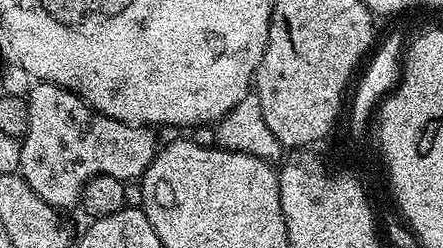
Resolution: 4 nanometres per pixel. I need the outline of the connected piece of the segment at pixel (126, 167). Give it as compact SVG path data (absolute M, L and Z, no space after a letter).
M41 80L33 83L30 94L28 93L28 132L20 140L22 143L22 151L20 152L20 164L18 169L21 173L22 179L32 188L32 192L36 192L36 196L40 196L50 206L59 212L67 212L73 206L79 205L82 197L82 187L85 186L88 180L92 180L97 174L104 176L112 176L113 178L121 178L123 180L141 179L143 172L146 171L152 164L156 151L159 149L160 142L154 139L155 131L148 126L133 126L127 122L120 120L112 120L112 116L104 116L99 110L92 109L87 102L74 93L73 90L66 90L63 86L58 86L54 82L43 82Z

